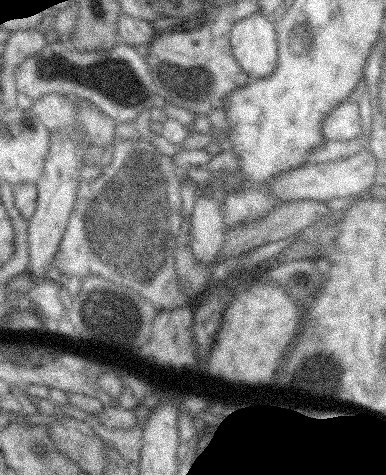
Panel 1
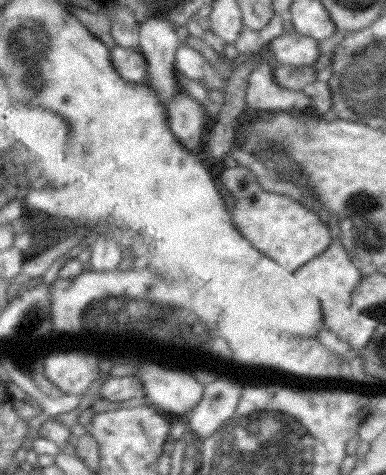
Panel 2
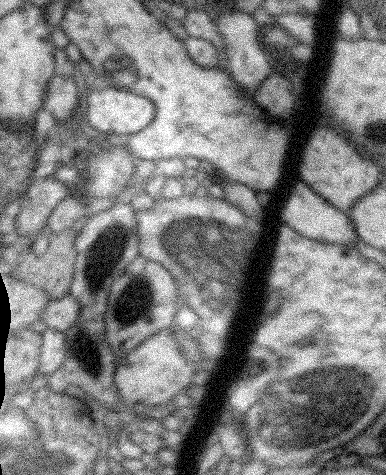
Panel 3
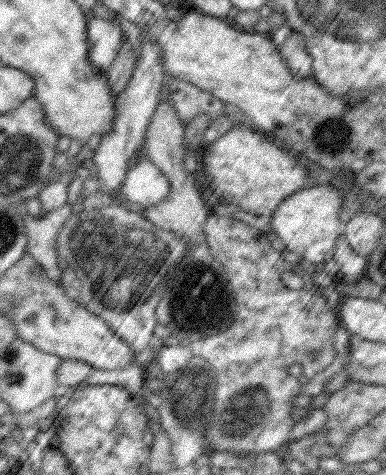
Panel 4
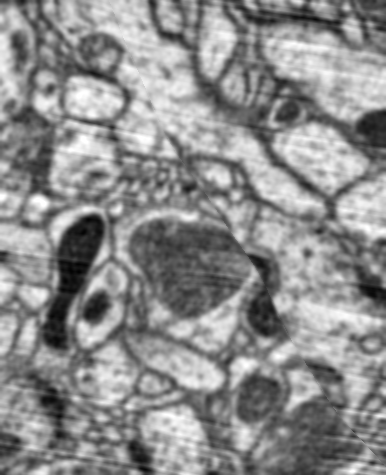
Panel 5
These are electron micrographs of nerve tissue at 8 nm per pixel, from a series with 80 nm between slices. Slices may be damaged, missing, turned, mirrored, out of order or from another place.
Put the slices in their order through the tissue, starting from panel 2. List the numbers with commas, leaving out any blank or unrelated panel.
2, 3, 5, 1, 4

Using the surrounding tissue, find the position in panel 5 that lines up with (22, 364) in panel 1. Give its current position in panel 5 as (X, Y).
(353, 442)

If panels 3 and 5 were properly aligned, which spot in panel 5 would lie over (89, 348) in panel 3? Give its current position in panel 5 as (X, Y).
(63, 336)

